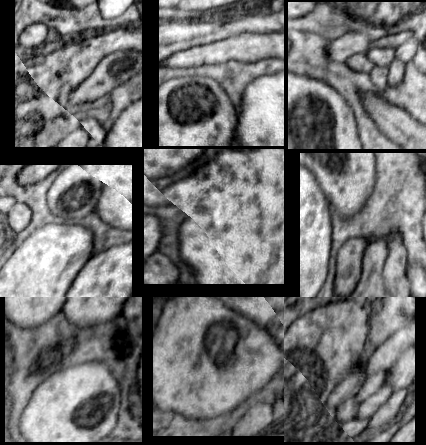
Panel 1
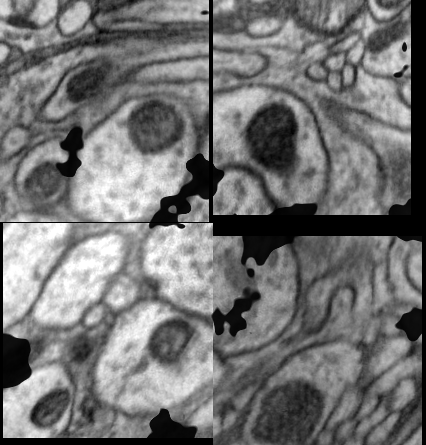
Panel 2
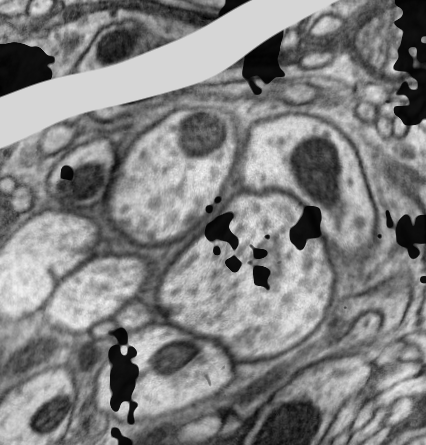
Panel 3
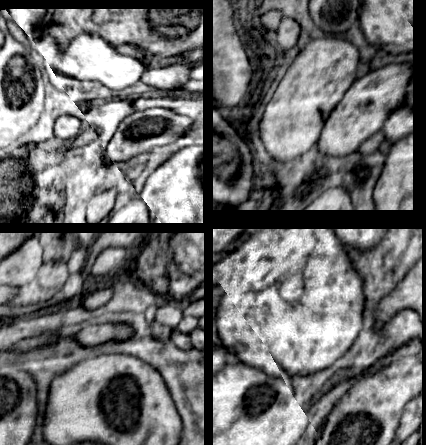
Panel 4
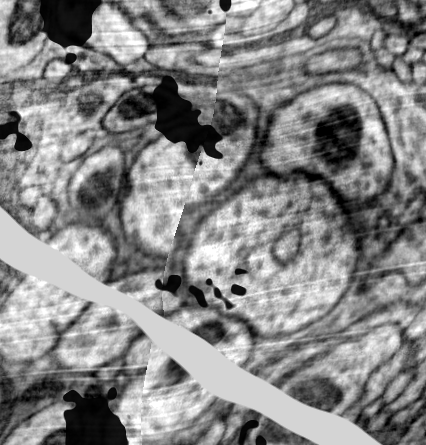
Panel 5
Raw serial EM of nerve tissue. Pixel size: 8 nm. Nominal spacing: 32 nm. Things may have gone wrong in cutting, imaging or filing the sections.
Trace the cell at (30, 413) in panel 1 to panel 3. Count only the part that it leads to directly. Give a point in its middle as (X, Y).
(30, 420)

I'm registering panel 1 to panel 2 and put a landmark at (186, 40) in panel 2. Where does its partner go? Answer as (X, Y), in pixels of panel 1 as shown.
(221, 22)

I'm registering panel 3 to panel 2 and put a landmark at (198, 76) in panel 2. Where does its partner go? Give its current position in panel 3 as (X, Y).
(243, 95)

